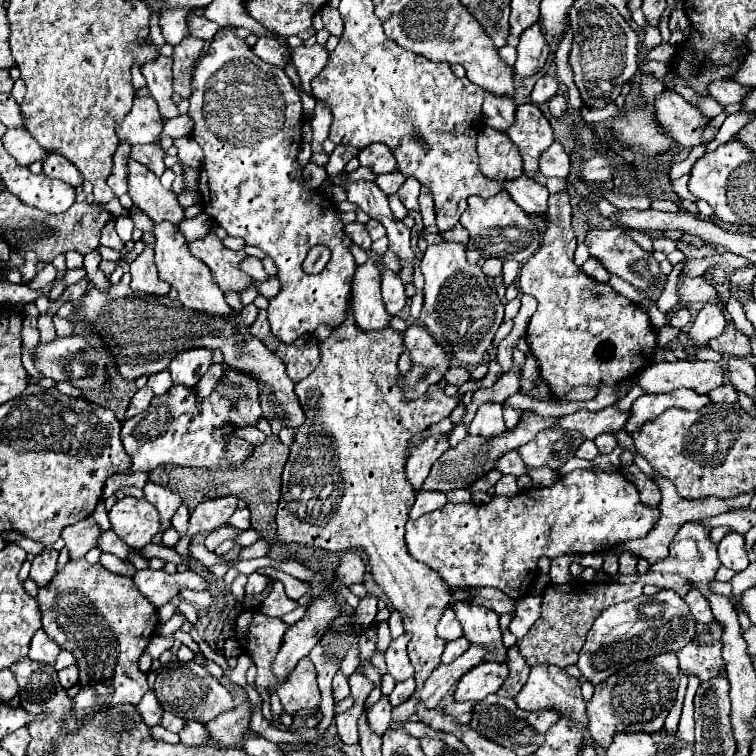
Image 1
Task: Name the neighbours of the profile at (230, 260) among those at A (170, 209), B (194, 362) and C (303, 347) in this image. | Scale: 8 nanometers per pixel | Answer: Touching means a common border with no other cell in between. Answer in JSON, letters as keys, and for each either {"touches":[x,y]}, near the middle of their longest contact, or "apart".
{"A":"apart","B":"apart","C":"apart"}

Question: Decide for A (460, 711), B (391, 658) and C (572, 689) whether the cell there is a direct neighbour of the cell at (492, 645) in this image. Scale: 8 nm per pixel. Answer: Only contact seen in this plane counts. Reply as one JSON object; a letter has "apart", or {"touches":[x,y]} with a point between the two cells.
{"A":"apart","B":"apart","C":"apart"}

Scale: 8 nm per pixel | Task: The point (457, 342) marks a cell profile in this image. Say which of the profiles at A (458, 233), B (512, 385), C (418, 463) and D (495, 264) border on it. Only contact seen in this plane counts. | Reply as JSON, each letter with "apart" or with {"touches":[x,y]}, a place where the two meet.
{"A":{"touches":[455,241]},"B":"apart","C":"apart","D":{"touches":[483,272]}}

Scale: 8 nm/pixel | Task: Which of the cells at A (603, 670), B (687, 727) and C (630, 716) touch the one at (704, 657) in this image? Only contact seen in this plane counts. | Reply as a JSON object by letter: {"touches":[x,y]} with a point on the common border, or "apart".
{"A":{"touches":[684,646]},"B":{"touches":[696,677]},"C":{"touches":[677,661]}}

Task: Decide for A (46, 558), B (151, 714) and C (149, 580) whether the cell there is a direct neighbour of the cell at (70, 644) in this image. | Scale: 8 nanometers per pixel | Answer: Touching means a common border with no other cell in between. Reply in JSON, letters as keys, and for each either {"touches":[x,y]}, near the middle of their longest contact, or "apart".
{"A":{"touches":[50,583]},"B":{"touches":[142,697]},"C":{"touches":[142,594]}}

